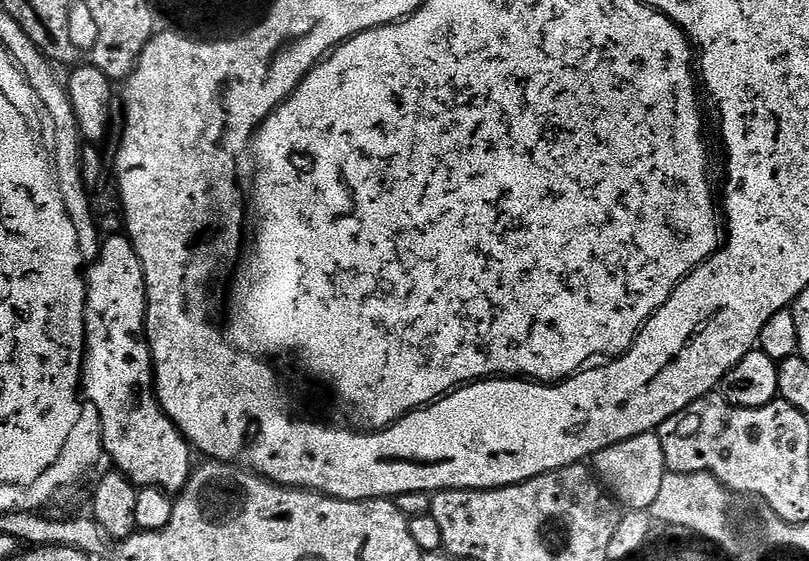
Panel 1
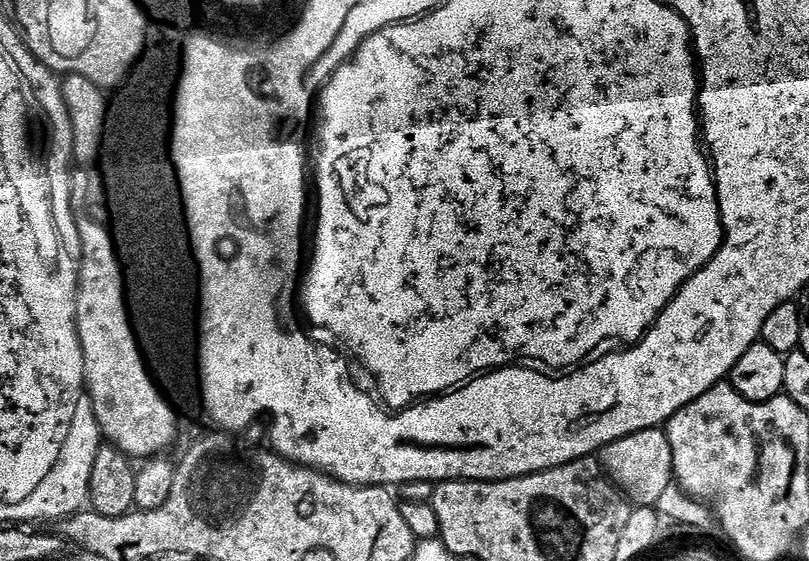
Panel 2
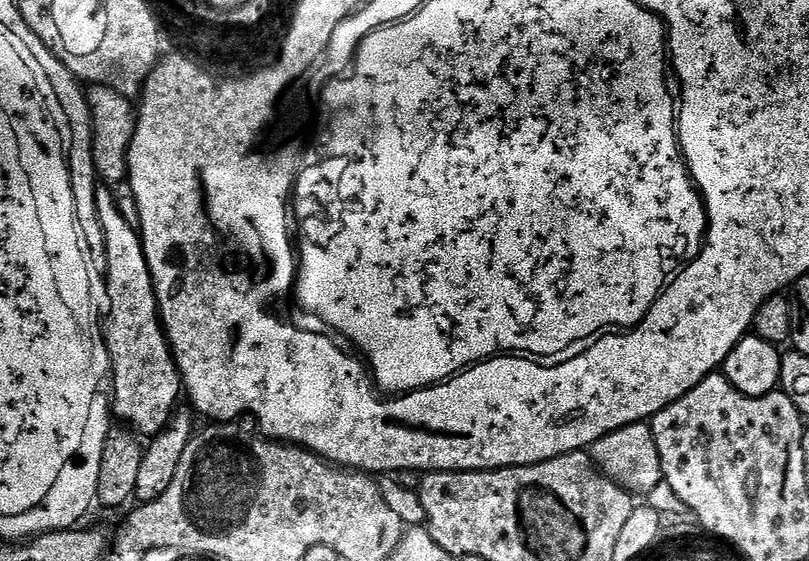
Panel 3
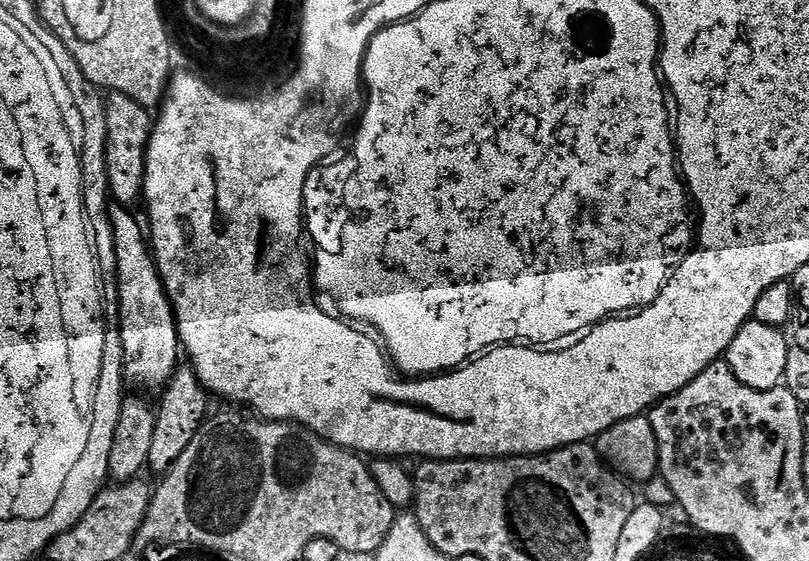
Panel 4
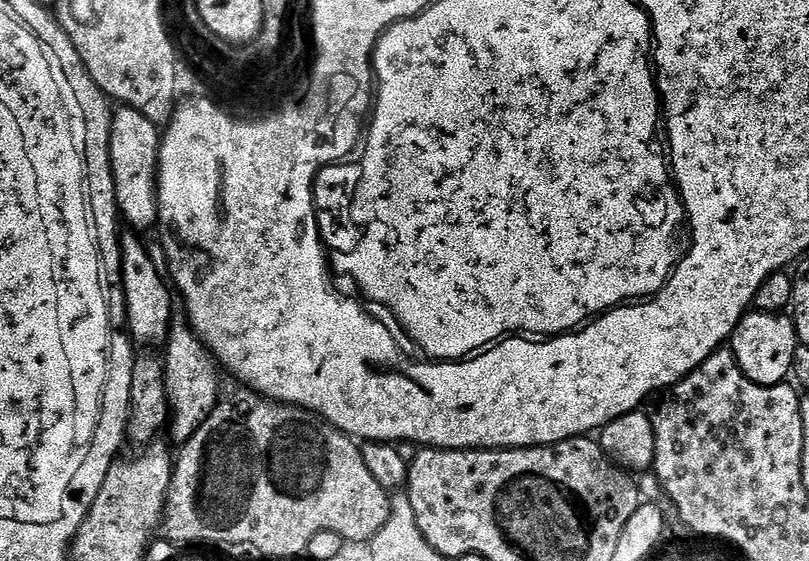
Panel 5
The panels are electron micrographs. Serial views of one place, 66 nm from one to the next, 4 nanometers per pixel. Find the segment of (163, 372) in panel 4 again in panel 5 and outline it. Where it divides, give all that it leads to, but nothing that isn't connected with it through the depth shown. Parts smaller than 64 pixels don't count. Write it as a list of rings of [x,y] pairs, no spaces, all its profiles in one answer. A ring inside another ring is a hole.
[[[124,234],[119,237],[119,245],[121,248],[121,286],[124,288],[125,292],[127,331],[130,333],[131,339],[135,341],[137,345],[157,344],[157,346],[160,346],[167,341],[168,329],[171,328],[174,323],[174,317],[172,317],[172,298],[168,294],[169,285],[166,283],[162,272],[162,277],[160,277],[160,272],[158,269],[156,269],[156,264],[154,261],[152,261],[151,254],[144,249],[143,242],[136,237],[139,235],[128,235],[132,236],[126,236],[126,234]]]

